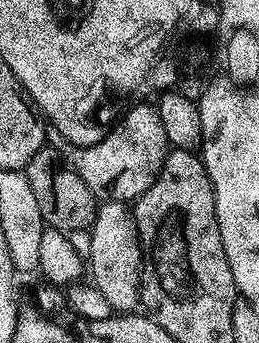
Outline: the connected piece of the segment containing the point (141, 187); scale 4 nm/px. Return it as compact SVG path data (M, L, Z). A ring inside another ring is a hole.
M135 102L120 115L117 123L101 142L88 148L71 144L60 132L48 131L46 147L57 150L64 161L79 175L81 182L89 186L96 201L121 200L134 202L139 199L157 178L165 162L169 145L165 138L165 126L161 126L161 114L151 102Z

